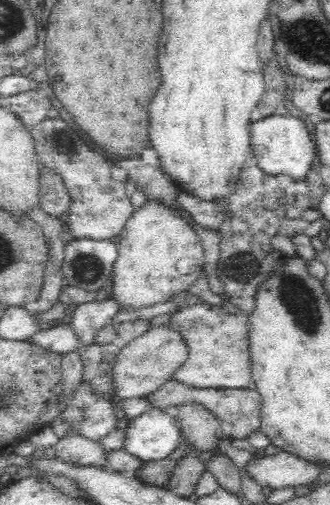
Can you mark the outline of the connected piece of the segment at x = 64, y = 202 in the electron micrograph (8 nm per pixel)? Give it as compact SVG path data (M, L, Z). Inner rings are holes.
M46 167L39 168L37 201L55 218L68 209L69 197L61 177Z

